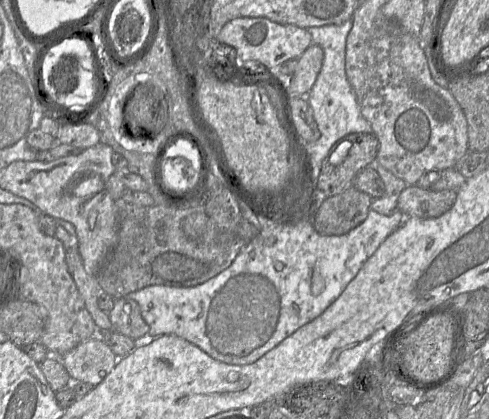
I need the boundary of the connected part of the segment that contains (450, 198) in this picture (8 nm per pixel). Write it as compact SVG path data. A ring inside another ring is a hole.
M408 185L399 195L397 209L405 217L437 218L453 206L456 197L457 191L431 191Z

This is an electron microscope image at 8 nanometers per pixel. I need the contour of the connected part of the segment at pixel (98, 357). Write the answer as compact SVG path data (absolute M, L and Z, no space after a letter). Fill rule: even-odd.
M89 338L61 357L72 381L96 386L115 367L119 358L99 338Z

